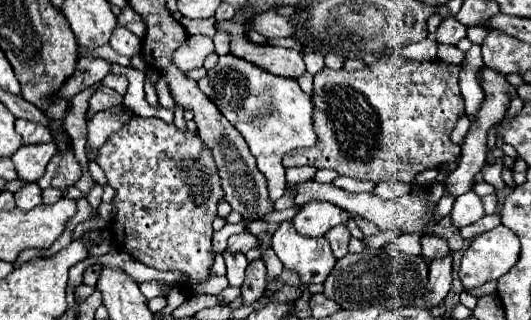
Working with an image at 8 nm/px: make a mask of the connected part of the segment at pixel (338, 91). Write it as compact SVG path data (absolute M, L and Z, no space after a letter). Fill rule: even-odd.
M400 54L386 56L374 64L356 70L330 70L324 68L314 76L314 130L318 142L314 148L292 150L284 156L284 166L314 166L330 168L340 176L350 176L356 180L372 180L374 184L386 180L400 180L404 184L414 184L416 176L430 168L444 168L460 158L460 146L450 140L450 132L464 116L464 96L460 92L460 66L446 64L442 60L416 62L406 60Z

